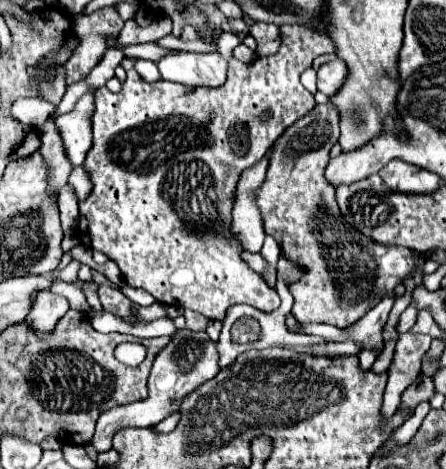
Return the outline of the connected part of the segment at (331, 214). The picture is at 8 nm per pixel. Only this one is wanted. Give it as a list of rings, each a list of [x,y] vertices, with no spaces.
[[[330,101],[324,105],[316,105],[302,119],[292,123],[274,143],[266,179],[256,191],[256,205],[264,221],[264,233],[272,235],[282,249],[282,255],[302,271],[302,277],[298,281],[288,283],[288,291],[294,297],[294,317],[298,321],[328,323],[342,329],[350,327],[350,323],[356,323],[366,311],[370,311],[370,307],[374,307],[374,303],[378,303],[378,299],[382,299],[382,295],[390,295],[394,287],[416,269],[420,255],[406,247],[374,243],[374,239],[360,235],[352,225],[346,223],[346,219],[342,219],[336,203],[336,189],[326,183],[324,177],[326,165],[330,161],[330,149],[338,141],[338,135],[340,115]]]

